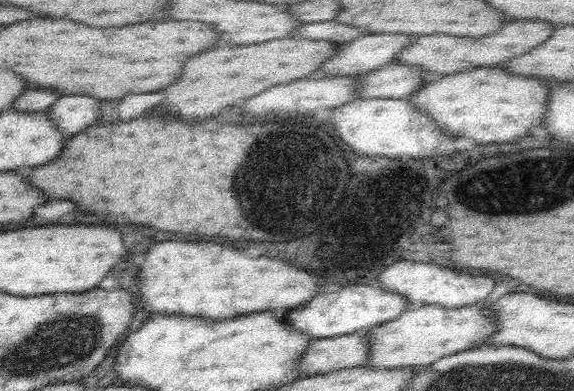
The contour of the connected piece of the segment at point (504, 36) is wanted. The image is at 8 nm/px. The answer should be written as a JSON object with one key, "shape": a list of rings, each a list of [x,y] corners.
{"shape":[[[514,21],[514,23],[506,25],[506,29],[502,29],[500,33],[480,37],[480,39],[444,34],[416,36],[404,51],[400,51],[400,55],[396,57],[394,63],[416,66],[428,75],[433,74],[436,78],[462,73],[471,68],[500,67],[506,61],[520,57],[520,55],[532,51],[534,47],[538,47],[540,43],[544,43],[554,33],[554,29],[556,29],[554,25],[544,23],[544,21]]]}

